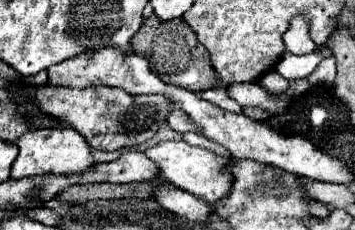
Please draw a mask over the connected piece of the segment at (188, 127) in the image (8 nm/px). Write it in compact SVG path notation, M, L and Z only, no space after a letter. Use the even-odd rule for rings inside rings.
M173 109L173 115L169 115L167 119L169 127L175 129L177 133L187 133L187 131L193 131L193 133L199 133L197 125L189 119L189 115L185 115L181 109Z

